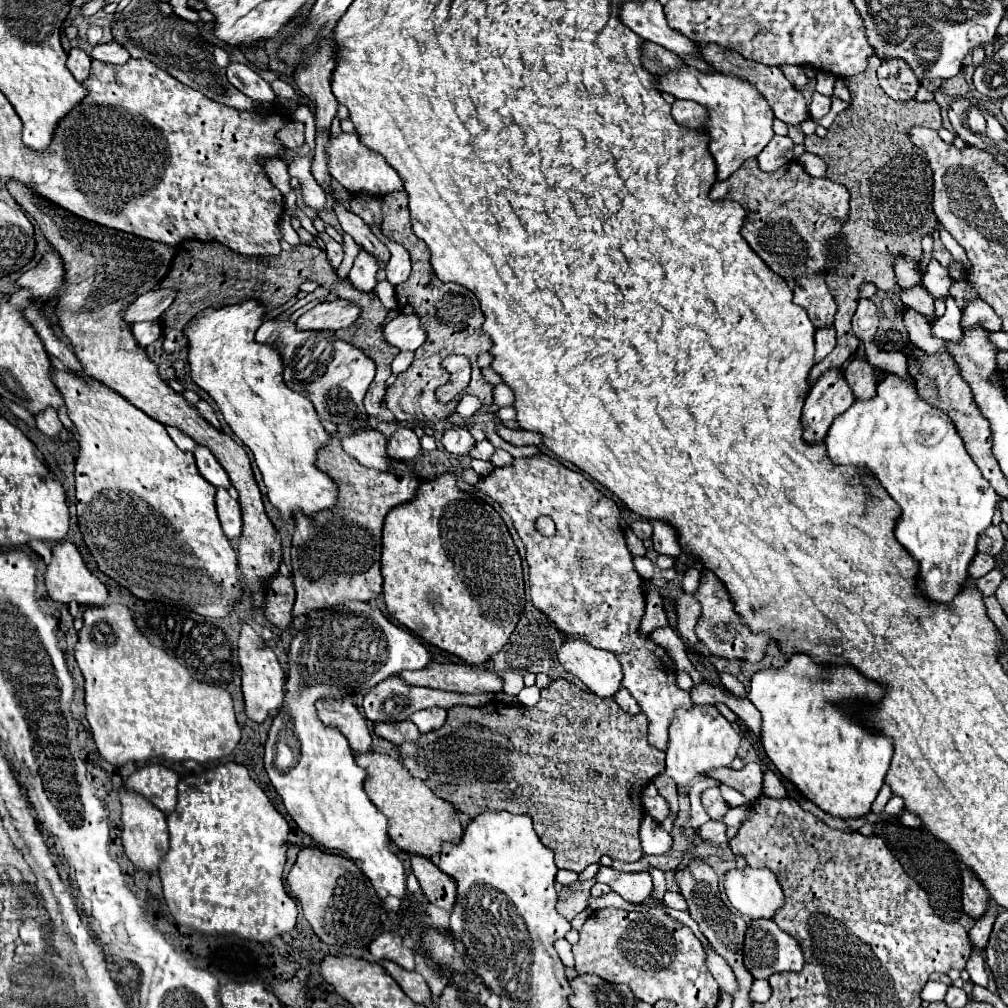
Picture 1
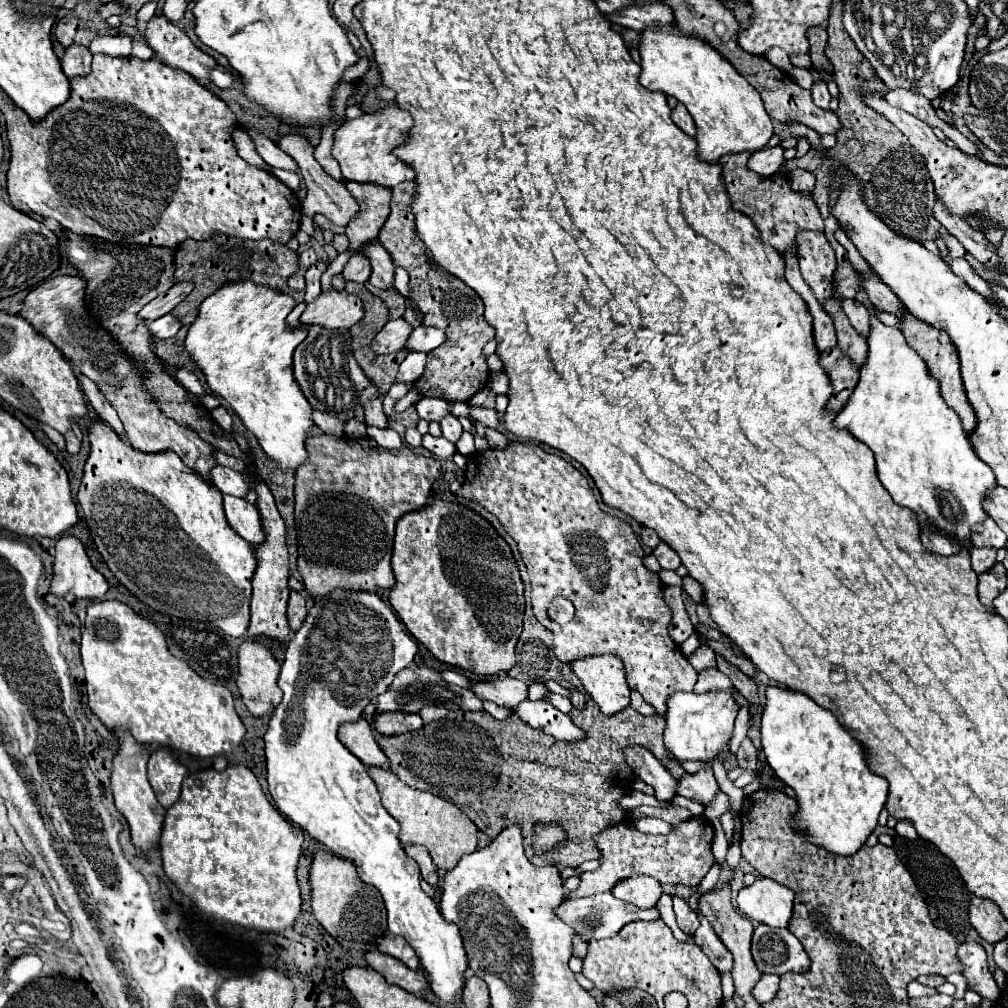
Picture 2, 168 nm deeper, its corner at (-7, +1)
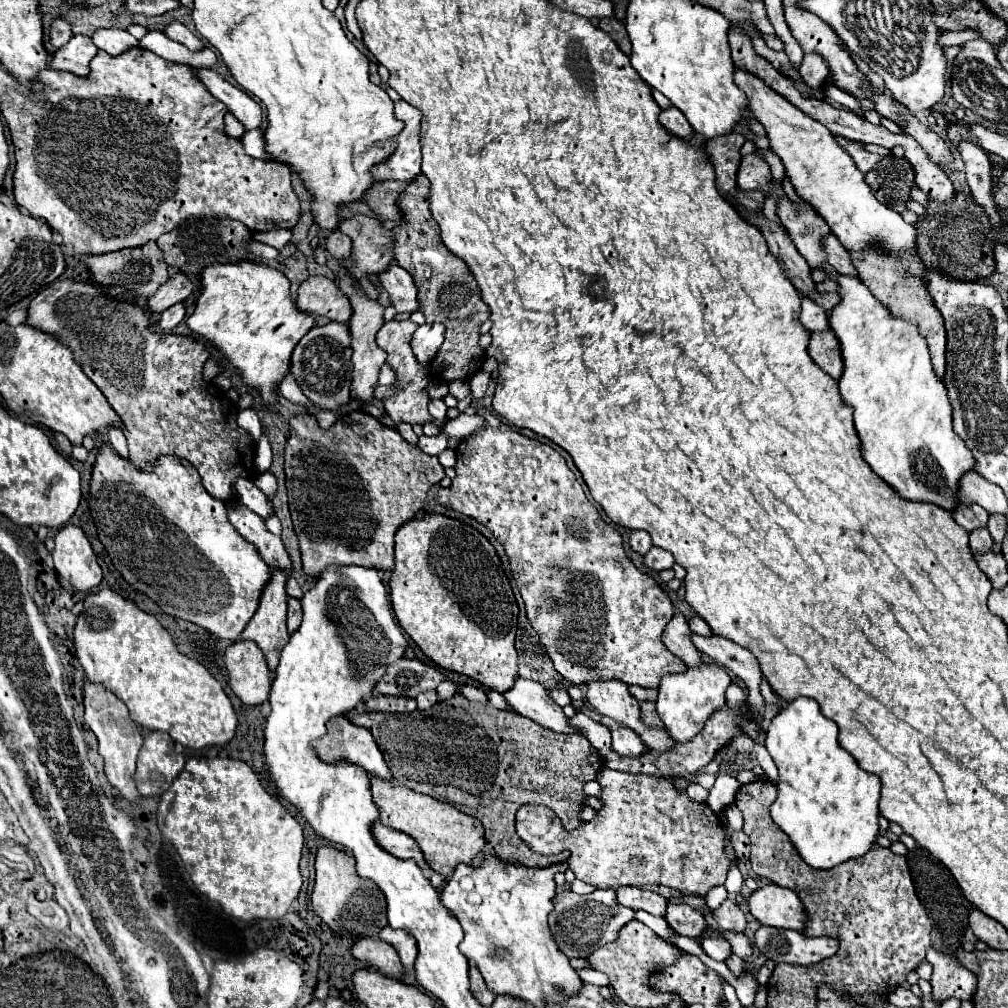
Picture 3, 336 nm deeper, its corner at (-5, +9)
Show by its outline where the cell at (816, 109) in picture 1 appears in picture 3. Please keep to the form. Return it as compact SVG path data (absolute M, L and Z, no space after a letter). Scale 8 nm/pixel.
M809 53L809 55L805 55L805 59L799 67L799 75L809 89L819 91L829 77L829 69L827 69L825 61L821 61L821 57L817 57L815 53Z

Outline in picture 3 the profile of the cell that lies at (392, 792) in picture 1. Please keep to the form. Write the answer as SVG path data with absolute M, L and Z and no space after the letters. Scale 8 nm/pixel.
M371 777L371 793L373 801L381 809L381 823L411 835L419 843L429 867L443 877L449 877L459 863L473 863L485 847L481 821L465 815L445 801L417 793L405 785L395 785L393 781L381 777Z

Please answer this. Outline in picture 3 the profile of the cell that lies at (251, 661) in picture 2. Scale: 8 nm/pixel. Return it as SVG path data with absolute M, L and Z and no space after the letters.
M235 641L225 651L229 685L245 705L263 705L271 691L271 671L253 641Z

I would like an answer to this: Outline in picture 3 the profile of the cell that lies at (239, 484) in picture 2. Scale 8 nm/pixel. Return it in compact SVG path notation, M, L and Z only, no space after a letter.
M237 477L235 483L233 483L233 491L237 495L237 501L245 503L249 509L253 509L255 513L259 513L261 517L267 517L273 509L271 509L271 503L267 499L267 495L263 495L251 479L247 477Z

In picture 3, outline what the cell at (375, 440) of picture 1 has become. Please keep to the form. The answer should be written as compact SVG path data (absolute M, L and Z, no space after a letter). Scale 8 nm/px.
M343 275L341 281L337 281L337 285L345 291L345 295L349 295L351 307L353 307L353 317L349 319L349 331L351 331L351 349L353 349L353 357L351 363L355 367L353 371L353 385L351 385L351 399L361 403L361 405L369 405L373 403L373 393L375 393L375 385L379 379L379 369L385 363L385 351L377 347L375 343L375 335L383 325L383 307L377 301L371 301L363 289L355 289L353 287L355 277L351 275Z

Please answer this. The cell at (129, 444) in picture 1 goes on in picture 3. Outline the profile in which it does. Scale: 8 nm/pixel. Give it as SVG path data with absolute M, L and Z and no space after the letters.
M101 443L99 447L99 453L97 453L97 461L93 465L93 471L91 471L91 481L89 481L89 509L91 509L91 517L93 517L93 523L97 527L97 533L99 533L99 541L105 545L107 549L107 555L111 557L115 569L123 575L123 579L133 585L137 591L145 593L149 599L153 599L165 613L173 615L173 617L181 617L181 619L187 619L195 625L201 625L205 627L207 631L211 631L213 635L217 637L223 637L223 639L231 639L231 641L237 641L241 631L245 629L245 625L249 623L249 619L253 617L257 605L259 605L259 593L263 589L263 585L269 581L271 577L271 567L263 561L263 557L259 555L257 547L249 541L245 541L237 529L227 521L227 511L225 511L225 503L215 499L213 495L207 493L207 489L203 487L201 483L201 477L197 473L197 469L193 469L187 461L181 461L179 457L175 455L163 455L159 457L155 463L147 463L145 469L137 469L129 459L117 455L117 451L109 445L109 443Z

